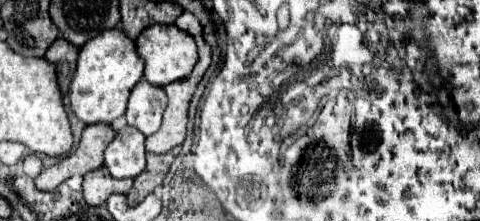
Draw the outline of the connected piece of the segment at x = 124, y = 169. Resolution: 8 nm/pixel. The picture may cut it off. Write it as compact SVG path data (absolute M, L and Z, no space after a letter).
M129 125L105 149L105 167L117 179L137 177L145 169L145 135Z

